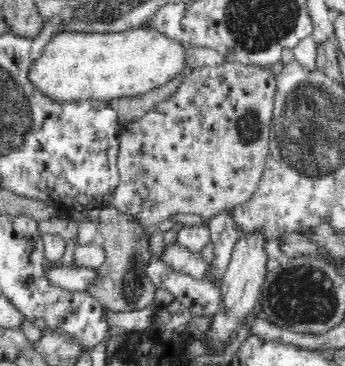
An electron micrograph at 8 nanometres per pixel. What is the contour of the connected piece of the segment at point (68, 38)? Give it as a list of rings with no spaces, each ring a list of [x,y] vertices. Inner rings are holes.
[[[151,23],[124,31],[113,32],[62,32],[45,43],[40,59],[32,65],[31,80],[40,90],[57,100],[97,99],[110,102],[115,98],[137,96],[180,78],[188,67],[188,43],[172,38]]]

